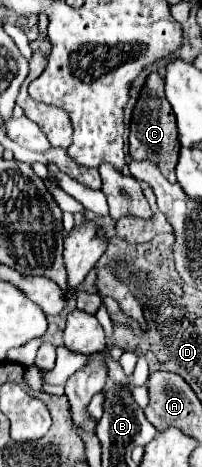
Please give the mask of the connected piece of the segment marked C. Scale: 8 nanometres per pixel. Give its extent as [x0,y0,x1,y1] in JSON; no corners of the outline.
[130,73,180,181]

